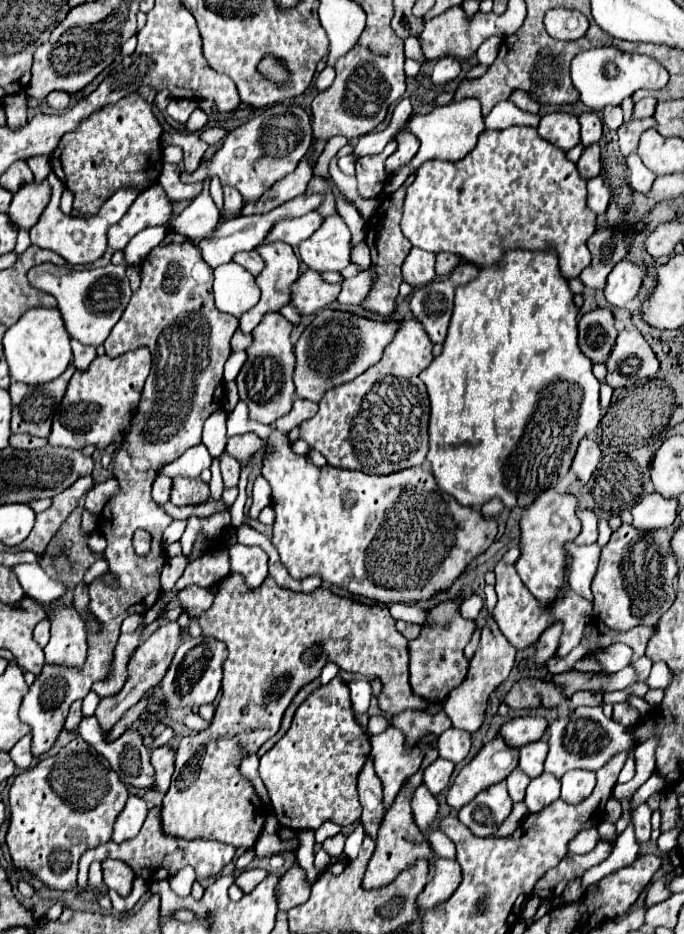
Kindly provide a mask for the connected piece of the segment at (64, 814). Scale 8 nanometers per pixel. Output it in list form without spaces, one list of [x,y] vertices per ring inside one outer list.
[[[74,738],[56,756],[40,760],[36,766],[16,776],[10,788],[10,828],[6,834],[6,844],[10,850],[12,864],[18,870],[28,870],[52,890],[76,888],[80,856],[88,848],[94,848],[110,840],[114,820],[124,810],[126,800],[128,790],[124,784],[120,784],[108,760],[102,754],[94,752],[90,744],[86,744],[82,738]]]

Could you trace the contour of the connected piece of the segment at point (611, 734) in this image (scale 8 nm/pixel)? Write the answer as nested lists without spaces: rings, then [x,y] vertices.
[[[586,706],[574,708],[568,716],[556,718],[548,730],[550,730],[550,738],[548,738],[550,750],[548,750],[544,770],[554,774],[556,778],[562,778],[568,770],[574,770],[574,768],[594,772],[596,768],[602,768],[620,750],[628,750],[630,760],[634,756],[630,728],[624,728],[622,724],[606,718],[602,714],[602,708],[586,708]]]

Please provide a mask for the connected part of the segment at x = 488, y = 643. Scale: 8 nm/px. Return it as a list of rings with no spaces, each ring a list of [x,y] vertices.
[[[492,616],[486,618],[486,626],[480,630],[480,646],[474,652],[472,660],[468,662],[468,674],[462,680],[460,686],[456,686],[452,692],[448,692],[442,708],[448,714],[448,718],[452,720],[454,728],[466,730],[466,732],[476,732],[484,720],[484,712],[486,712],[486,702],[488,696],[494,688],[498,688],[510,674],[512,666],[516,660],[516,648],[502,636],[502,632],[498,630],[498,624],[494,622]]]

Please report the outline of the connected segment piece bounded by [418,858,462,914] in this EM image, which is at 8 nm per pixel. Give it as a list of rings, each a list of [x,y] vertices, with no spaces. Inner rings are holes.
[[[434,858],[434,876],[426,884],[424,892],[418,896],[418,906],[420,914],[432,908],[438,902],[448,900],[452,892],[460,886],[460,864],[456,860],[446,860],[446,858]]]

